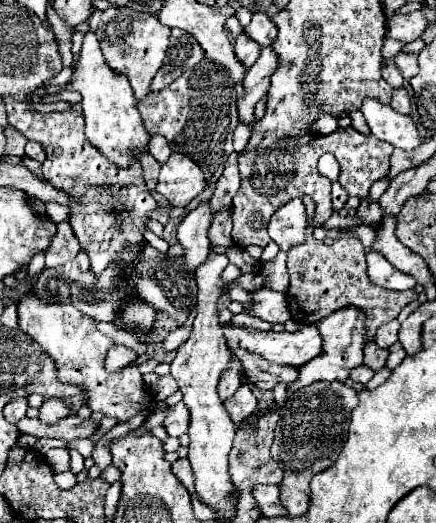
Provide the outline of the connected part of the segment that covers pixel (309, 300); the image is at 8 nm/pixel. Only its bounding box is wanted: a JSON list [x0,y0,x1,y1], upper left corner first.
[287,211,416,341]

